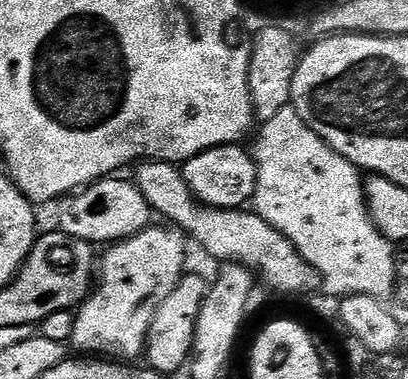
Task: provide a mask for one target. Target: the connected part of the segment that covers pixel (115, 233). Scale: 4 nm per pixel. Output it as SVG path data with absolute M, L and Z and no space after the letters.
M123 176L100 178L99 181L66 195L58 206L58 229L77 240L85 240L92 244L121 242L124 238L132 238L134 234L139 234L153 222L153 211L149 200L141 196L141 188L137 188L134 181L127 179L126 182Z

